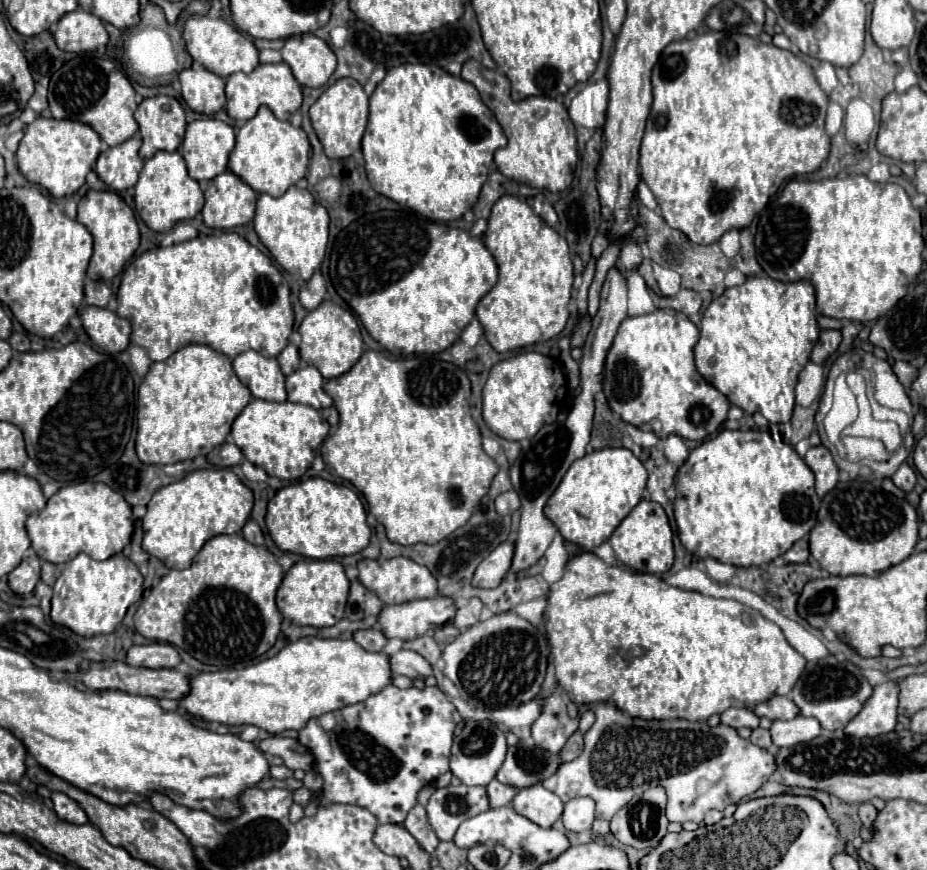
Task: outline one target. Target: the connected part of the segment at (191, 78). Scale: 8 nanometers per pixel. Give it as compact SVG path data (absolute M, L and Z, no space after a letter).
M189 67L179 73L179 81L181 95L193 111L213 115L225 107L225 81L219 75L203 67Z

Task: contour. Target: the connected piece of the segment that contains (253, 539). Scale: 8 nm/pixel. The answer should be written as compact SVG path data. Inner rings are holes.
M247 521L245 523L245 527L243 527L243 537L249 541L249 543L253 543L253 545L261 545L263 543L263 533L261 533L261 529L259 529L259 525L255 523L255 521Z

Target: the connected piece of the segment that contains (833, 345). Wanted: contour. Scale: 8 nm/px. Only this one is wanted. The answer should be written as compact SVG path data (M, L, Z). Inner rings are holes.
M825 329L819 333L819 341L815 343L813 351L811 351L811 361L813 363L823 363L829 355L833 355L837 351L841 343L841 333L835 329Z

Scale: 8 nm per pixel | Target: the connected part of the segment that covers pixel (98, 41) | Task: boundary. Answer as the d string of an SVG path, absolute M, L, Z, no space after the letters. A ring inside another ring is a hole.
M75 9L69 15L63 15L57 21L57 29L53 33L55 43L63 51L95 51L101 45L107 45L109 35L93 13L87 13L83 9Z

